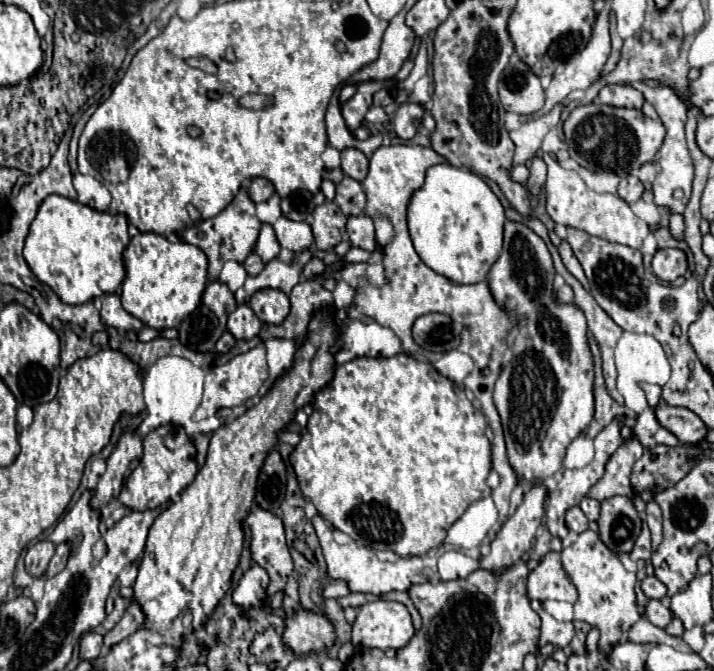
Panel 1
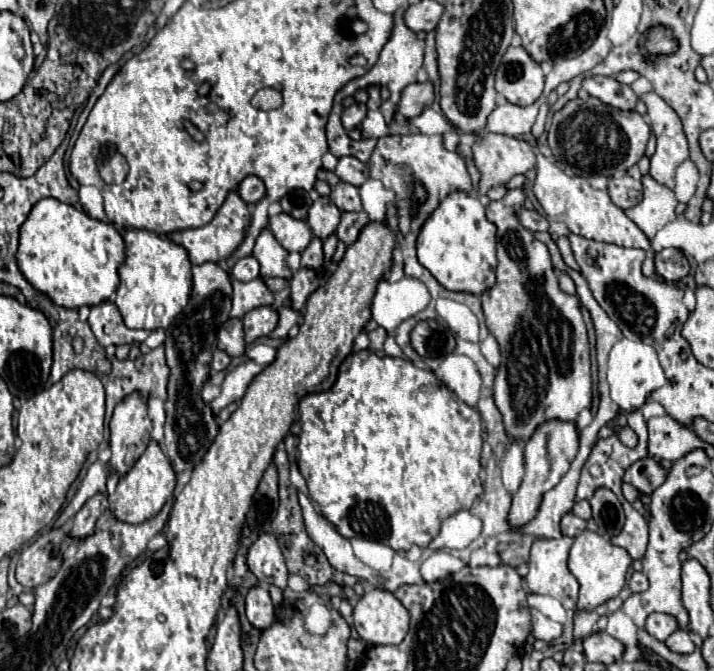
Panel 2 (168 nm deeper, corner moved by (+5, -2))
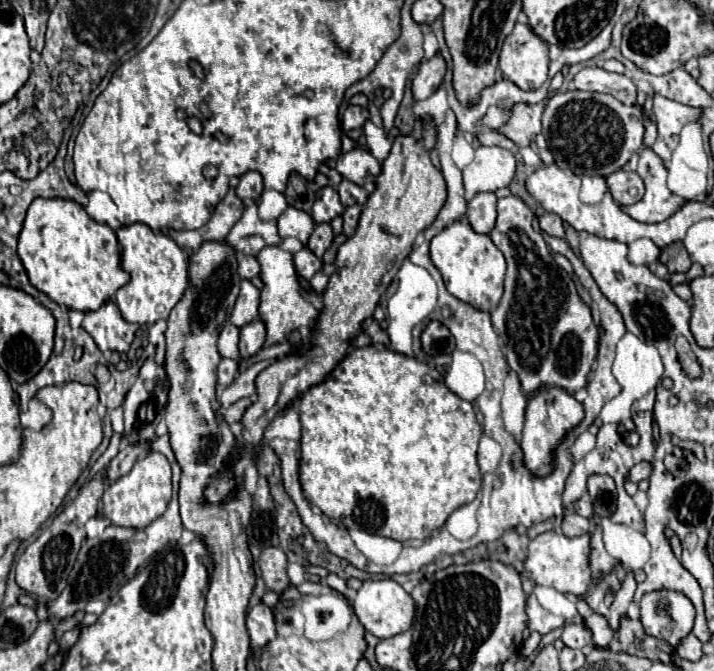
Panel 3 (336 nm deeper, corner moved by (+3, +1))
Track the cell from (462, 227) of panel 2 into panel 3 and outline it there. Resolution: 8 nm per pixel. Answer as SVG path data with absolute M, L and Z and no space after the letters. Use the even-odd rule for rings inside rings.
M465 218L451 222L431 240L431 260L441 272L447 290L475 308L489 312L497 306L503 294L503 278L505 278L505 258L501 250L493 244L491 236L479 234L471 228Z

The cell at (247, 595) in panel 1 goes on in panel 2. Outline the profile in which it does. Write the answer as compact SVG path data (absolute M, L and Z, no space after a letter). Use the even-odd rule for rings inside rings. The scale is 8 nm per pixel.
M253 587L253 589L247 593L245 613L247 613L249 623L251 623L255 629L261 629L261 631L263 631L263 629L271 627L271 623L275 621L275 609L273 609L273 603L271 603L271 597L269 597L267 589L263 589L263 587Z

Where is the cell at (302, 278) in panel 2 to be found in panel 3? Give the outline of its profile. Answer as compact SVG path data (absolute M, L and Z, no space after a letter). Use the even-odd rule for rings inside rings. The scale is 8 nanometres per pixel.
M301 248L301 250L295 254L293 262L295 262L297 274L299 274L301 278L305 278L305 280L311 280L311 278L321 270L321 266L323 266L323 262L321 262L317 256L313 256L313 252L309 252L309 248Z

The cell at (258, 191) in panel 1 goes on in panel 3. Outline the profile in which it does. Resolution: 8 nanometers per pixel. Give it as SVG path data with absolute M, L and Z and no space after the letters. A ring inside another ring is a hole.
M245 172L241 176L241 182L237 186L237 196L243 200L243 198L251 198L251 200L257 200L257 196L261 196L261 192L265 190L263 186L263 178L259 172Z

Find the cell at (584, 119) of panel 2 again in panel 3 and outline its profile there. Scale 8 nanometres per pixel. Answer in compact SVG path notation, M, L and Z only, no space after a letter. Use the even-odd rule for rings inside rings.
M555 92L543 112L543 136L555 156L555 164L577 176L609 176L621 170L643 146L643 110L625 106L617 98L599 92Z

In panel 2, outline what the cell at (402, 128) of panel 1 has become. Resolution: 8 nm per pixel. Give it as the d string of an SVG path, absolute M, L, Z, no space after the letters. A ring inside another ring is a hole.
M411 83L403 89L401 101L399 101L399 113L407 119L417 117L425 107L433 103L433 83Z

